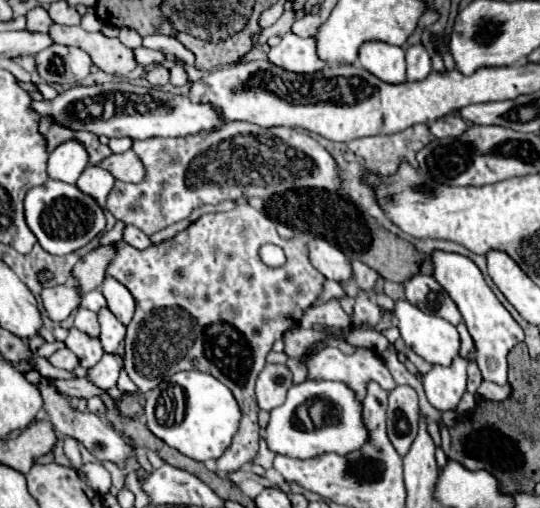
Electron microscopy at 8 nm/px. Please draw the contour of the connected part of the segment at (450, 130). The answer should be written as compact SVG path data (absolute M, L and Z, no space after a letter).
M449 113L445 117L439 117L437 121L431 121L427 129L435 137L459 137L467 129L467 125L459 115Z

